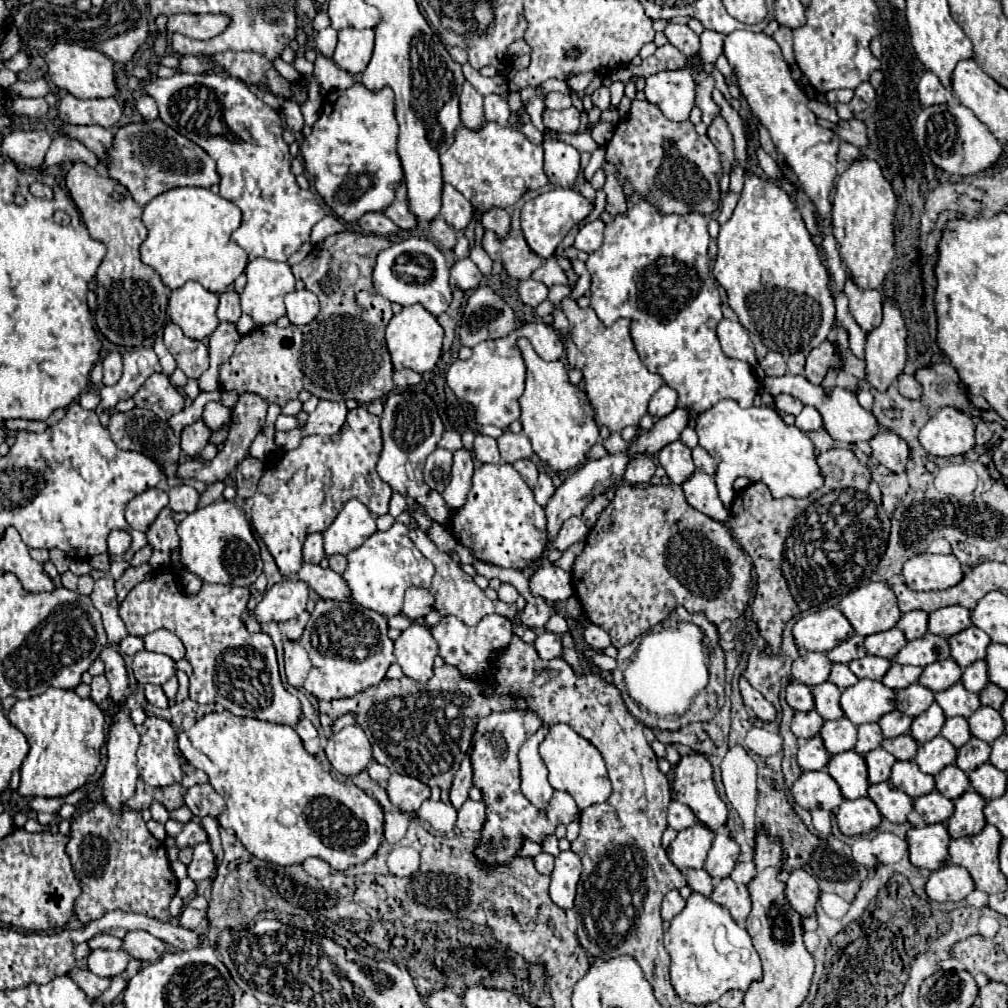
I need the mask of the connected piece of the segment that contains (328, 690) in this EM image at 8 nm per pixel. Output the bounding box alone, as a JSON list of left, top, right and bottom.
[301,600,395,702]

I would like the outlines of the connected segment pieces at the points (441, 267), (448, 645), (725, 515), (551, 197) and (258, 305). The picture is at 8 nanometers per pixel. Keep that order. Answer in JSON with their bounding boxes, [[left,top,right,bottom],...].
[[373,238,451,316],[431,614,513,678],[683,470,729,524],[521,188,593,258],[241,258,295,326]]

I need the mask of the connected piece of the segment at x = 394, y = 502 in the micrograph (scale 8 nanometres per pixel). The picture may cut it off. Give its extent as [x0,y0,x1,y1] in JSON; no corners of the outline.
[389,492,407,518]

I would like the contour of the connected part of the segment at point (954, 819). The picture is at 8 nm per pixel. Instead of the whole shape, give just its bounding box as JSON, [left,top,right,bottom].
[947,788,985,838]

